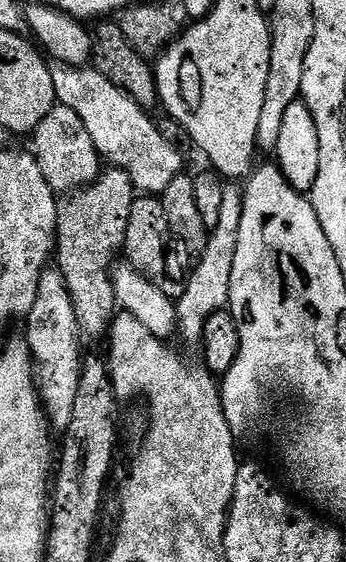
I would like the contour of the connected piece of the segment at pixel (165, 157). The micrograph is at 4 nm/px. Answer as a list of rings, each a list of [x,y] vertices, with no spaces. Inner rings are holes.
[[[94,66],[52,67],[55,99],[64,108],[77,110],[97,146],[100,157],[111,159],[116,167],[126,168],[143,194],[162,194],[165,186],[184,171],[183,156],[163,137],[163,132],[150,120],[148,109],[99,72]]]

